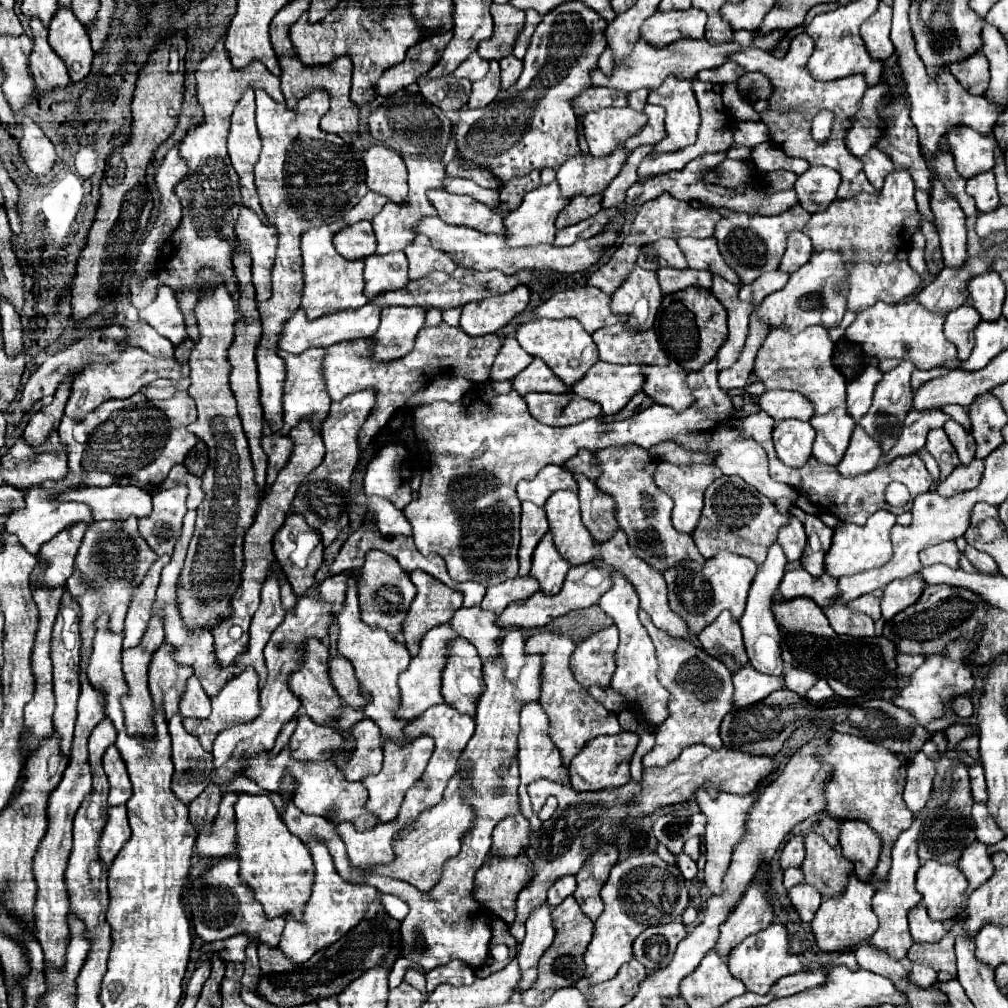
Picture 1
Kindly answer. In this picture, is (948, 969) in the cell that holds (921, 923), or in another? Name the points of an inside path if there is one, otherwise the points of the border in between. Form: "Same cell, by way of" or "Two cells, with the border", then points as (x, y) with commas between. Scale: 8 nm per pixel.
Two cells, with the border (915, 942), (925, 944), (939, 943), (945, 936), (947, 936), (949, 927)

